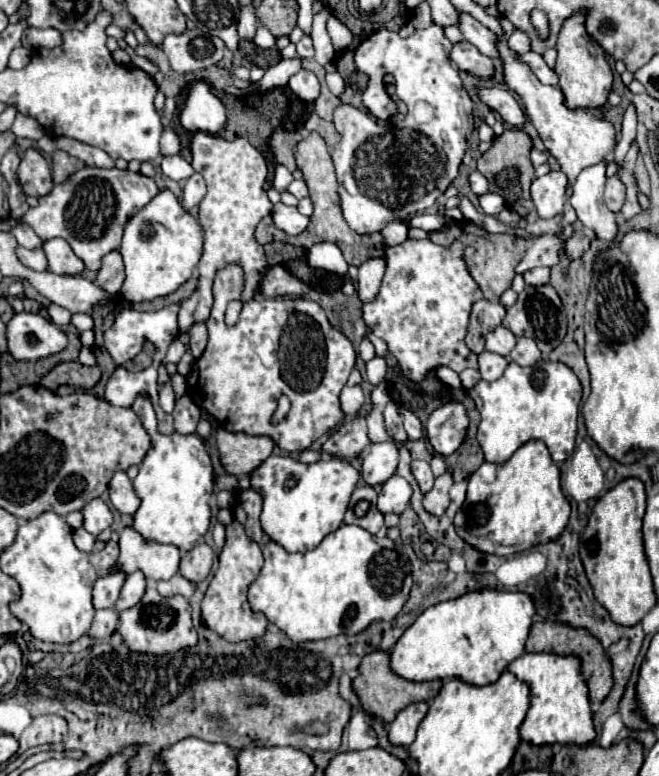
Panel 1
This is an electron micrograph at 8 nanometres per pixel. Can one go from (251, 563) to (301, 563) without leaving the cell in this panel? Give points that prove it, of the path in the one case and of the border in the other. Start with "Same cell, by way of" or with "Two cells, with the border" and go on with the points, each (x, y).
Two cells, with the border (247, 536), (252, 541), (255, 541), (256, 545), (259, 545), (264, 558), (264, 566), (261, 568), (257, 579), (249, 586), (248, 591)

